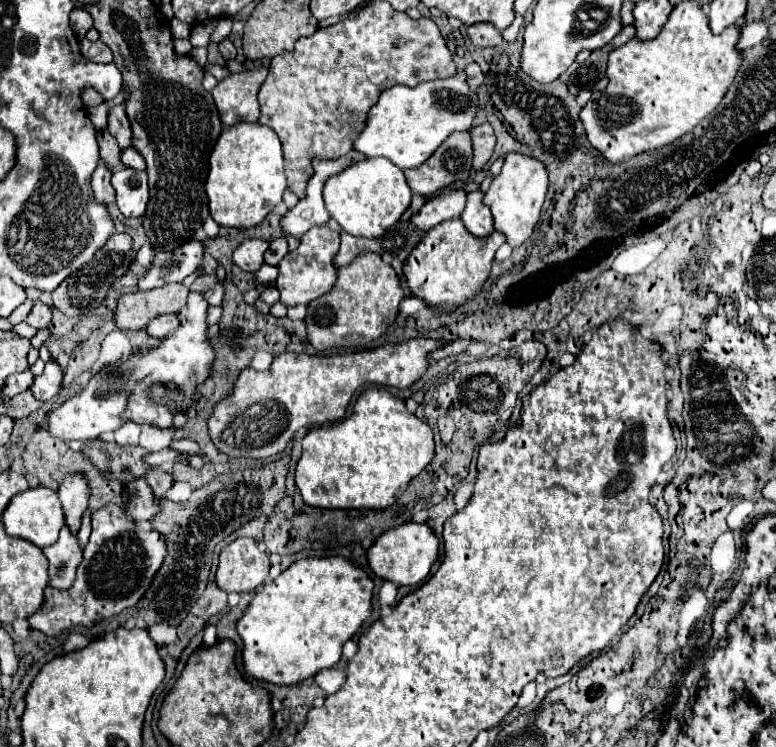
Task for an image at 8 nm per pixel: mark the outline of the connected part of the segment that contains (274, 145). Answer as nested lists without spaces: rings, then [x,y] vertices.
[[[238,122],[232,128],[224,128],[210,156],[210,174],[206,180],[206,194],[210,216],[228,228],[252,228],[258,226],[276,204],[282,202],[286,190],[282,146],[272,128],[262,124]]]

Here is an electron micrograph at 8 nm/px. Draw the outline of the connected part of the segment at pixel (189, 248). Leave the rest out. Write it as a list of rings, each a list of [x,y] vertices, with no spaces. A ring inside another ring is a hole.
[[[188,240],[172,252],[156,252],[150,268],[140,274],[138,288],[152,290],[168,282],[182,282],[190,276],[204,256],[204,244],[198,240]]]

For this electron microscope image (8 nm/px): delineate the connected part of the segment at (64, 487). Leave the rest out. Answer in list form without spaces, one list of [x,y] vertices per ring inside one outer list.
[[[70,474],[64,478],[64,482],[58,488],[58,496],[62,500],[66,522],[74,532],[80,530],[80,518],[88,508],[90,498],[90,486],[88,480],[82,474]]]

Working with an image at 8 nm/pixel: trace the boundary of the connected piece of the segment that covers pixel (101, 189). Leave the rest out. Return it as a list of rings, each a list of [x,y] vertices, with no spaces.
[[[102,164],[94,170],[94,174],[92,174],[92,190],[94,190],[94,198],[96,198],[96,202],[100,202],[100,204],[104,204],[104,206],[108,206],[110,202],[114,202],[114,198],[116,198],[116,192],[114,192],[114,188],[112,188],[112,184],[110,184],[110,172],[106,172],[106,168],[102,168]]]

